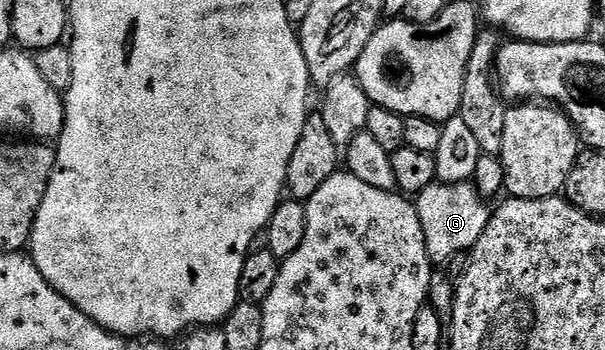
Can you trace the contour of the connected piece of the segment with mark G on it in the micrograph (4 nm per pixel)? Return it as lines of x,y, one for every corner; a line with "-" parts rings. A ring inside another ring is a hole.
432,182
420,194
415,195
414,205
422,232
426,240
428,258
434,264
448,264
453,258
467,255
478,236
486,232
490,217
490,206
486,199
476,190
472,182

